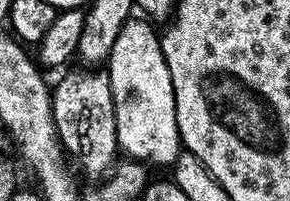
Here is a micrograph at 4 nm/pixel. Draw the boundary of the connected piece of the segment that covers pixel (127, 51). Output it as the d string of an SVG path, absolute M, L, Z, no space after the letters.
M132 16L122 25L120 36L116 36L116 44L112 44L108 59L118 145L121 153L135 162L170 168L177 163L178 155L184 150L176 124L172 76L164 60L159 31L154 31L149 26L151 23L145 17L142 18Z

